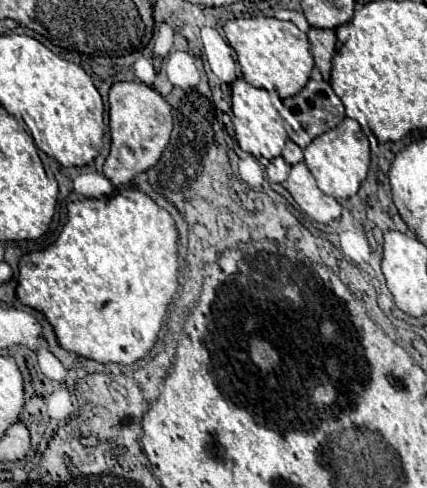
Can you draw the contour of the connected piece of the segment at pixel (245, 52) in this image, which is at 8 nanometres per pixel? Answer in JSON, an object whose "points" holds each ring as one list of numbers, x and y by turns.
{"points":[[251,17,251,19,231,19,223,25,229,45,237,53,237,61,243,71,243,79,267,91,274,91,281,99,297,95,313,71,313,57,309,53,309,41,303,31,299,31,291,21,279,21,273,17]]}

